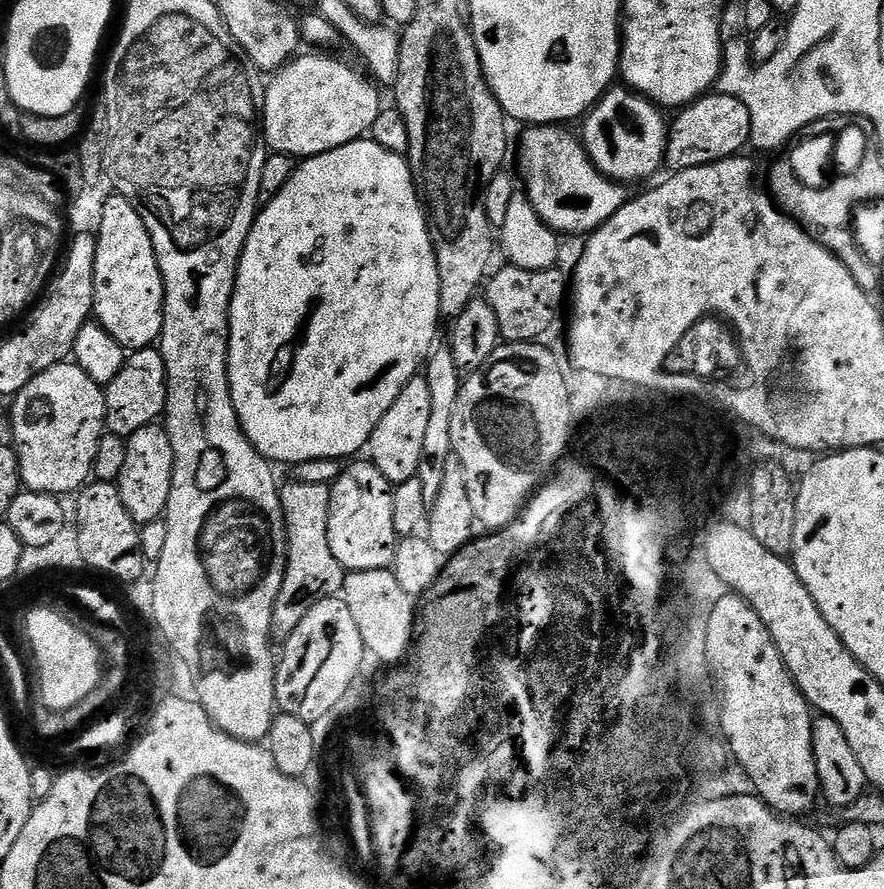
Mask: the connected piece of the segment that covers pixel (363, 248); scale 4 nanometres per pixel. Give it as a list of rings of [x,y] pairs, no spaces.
[[[361,138],[342,148],[335,148],[326,154],[309,157],[301,164],[304,165],[301,168],[299,165],[293,171],[292,177],[286,182],[286,186],[282,186],[279,194],[259,209],[254,226],[248,235],[248,240],[244,243],[244,252],[240,255],[240,265],[236,271],[236,285],[232,291],[232,309],[228,312],[228,385],[232,395],[232,405],[236,411],[240,429],[244,432],[244,437],[252,444],[253,451],[273,465],[290,464],[290,466],[297,466],[309,463],[312,460],[344,462],[352,458],[347,458],[347,456],[352,456],[355,452],[363,453],[367,449],[370,434],[374,434],[374,430],[382,422],[386,412],[394,406],[394,402],[402,394],[404,387],[425,367],[426,361],[433,351],[431,348],[432,343],[436,340],[436,331],[442,326],[439,310],[439,274],[436,251],[432,245],[432,235],[428,233],[428,218],[424,214],[424,205],[420,203],[420,197],[416,194],[416,183],[412,181],[412,170],[408,167],[407,159],[390,154],[388,150],[382,150],[382,146],[375,144],[371,138]]]

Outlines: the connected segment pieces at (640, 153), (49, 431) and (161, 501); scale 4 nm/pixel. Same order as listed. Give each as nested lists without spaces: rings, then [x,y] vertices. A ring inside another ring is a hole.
[[[616,86],[606,92],[582,120],[582,143],[593,166],[609,180],[623,186],[650,179],[666,160],[670,128],[664,125],[663,115],[665,113],[657,105],[627,87]]]
[[[65,362],[38,374],[15,396],[13,404],[16,405],[10,415],[11,441],[16,449],[20,482],[25,489],[37,492],[35,495],[40,498],[63,498],[71,492],[79,493],[89,483],[100,437],[106,432],[104,393],[75,362]]]
[[[149,426],[127,437],[126,462],[122,466],[118,487],[120,500],[137,526],[155,524],[167,513],[173,470],[174,450],[163,427]]]

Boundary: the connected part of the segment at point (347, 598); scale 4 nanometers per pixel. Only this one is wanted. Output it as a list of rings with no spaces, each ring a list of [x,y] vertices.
[[[370,570],[369,572],[348,572],[344,577],[342,603],[350,610],[358,634],[362,634],[364,651],[369,657],[384,664],[396,664],[405,659],[412,642],[412,621],[414,600],[406,594],[391,570]]]

